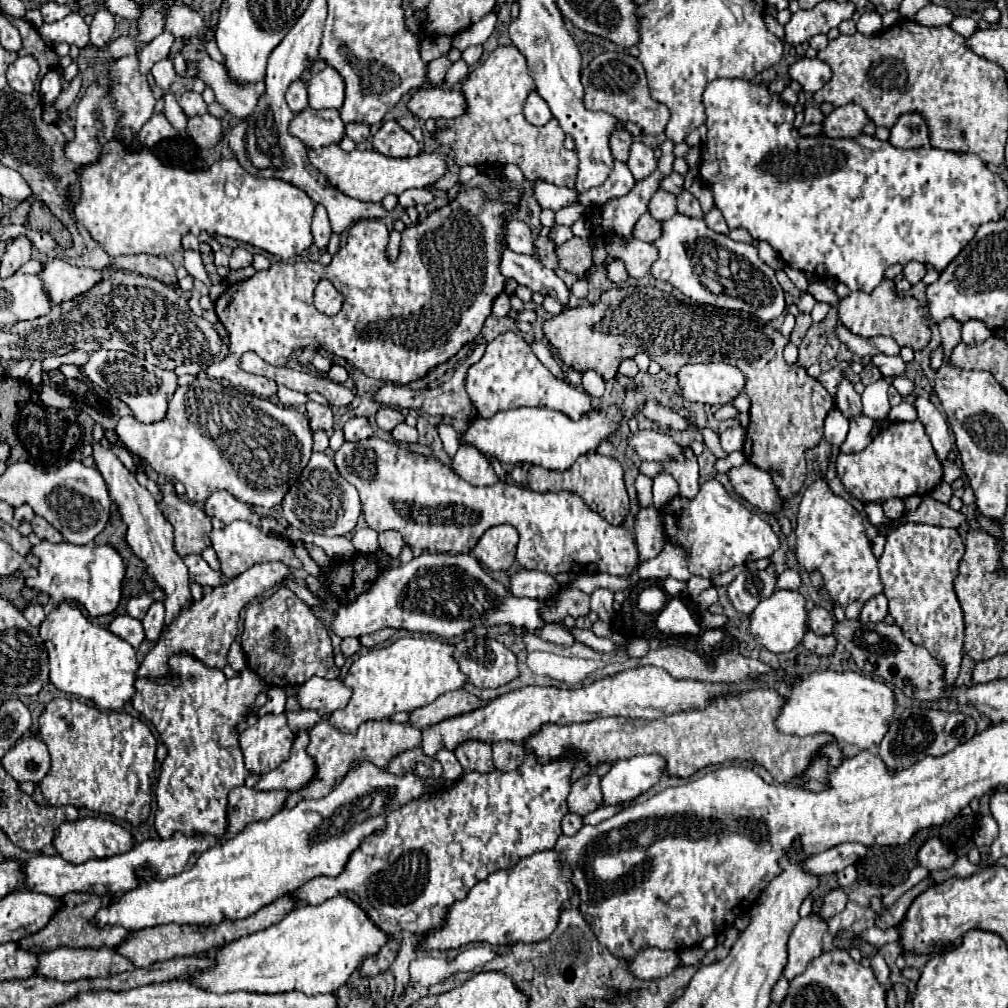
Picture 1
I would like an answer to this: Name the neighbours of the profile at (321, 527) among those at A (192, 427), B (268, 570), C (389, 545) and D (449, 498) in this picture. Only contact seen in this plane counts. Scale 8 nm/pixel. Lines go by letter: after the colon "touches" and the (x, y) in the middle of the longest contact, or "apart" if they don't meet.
A: touches (296, 478)
B: apart
C: apart
D: touches (350, 483)

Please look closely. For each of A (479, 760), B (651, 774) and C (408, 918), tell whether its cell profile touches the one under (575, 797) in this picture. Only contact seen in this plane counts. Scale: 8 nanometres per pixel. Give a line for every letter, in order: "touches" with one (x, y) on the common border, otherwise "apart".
A: apart
B: touches (600, 790)
C: touches (566, 797)

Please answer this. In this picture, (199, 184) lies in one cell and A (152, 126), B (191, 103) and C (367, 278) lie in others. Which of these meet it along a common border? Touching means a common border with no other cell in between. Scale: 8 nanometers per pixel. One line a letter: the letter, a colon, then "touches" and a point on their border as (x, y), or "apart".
A: touches (144, 147)
B: apart
C: touches (288, 260)

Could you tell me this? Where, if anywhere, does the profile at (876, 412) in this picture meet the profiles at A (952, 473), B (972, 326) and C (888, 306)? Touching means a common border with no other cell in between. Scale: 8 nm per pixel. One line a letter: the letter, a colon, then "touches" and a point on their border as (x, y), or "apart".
A: apart
B: apart
C: apart

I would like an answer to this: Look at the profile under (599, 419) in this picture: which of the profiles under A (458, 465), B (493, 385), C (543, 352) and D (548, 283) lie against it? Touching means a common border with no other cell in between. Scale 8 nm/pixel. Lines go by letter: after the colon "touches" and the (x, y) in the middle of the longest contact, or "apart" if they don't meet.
A: touches (477, 449)
B: touches (538, 406)
C: apart
D: apart

